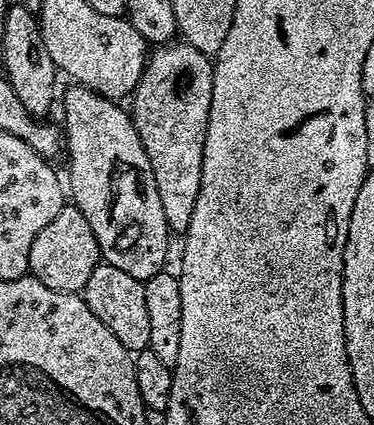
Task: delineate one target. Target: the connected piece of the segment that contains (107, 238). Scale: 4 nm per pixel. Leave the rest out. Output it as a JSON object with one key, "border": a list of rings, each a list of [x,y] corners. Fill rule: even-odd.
{"border":[[[76,84],[70,85],[70,90],[65,94],[65,126],[63,125],[63,142],[64,145],[67,147],[67,154],[69,150],[69,182],[67,178],[67,190],[68,193],[71,195],[71,202],[72,205],[77,206],[83,212],[83,216],[87,216],[87,224],[91,224],[91,232],[95,232],[95,240],[99,244],[99,248],[101,249],[101,256],[102,259],[108,265],[114,266],[115,268],[120,268],[123,272],[128,272],[130,276],[135,276],[141,282],[146,282],[151,276],[155,276],[156,274],[162,273],[166,269],[165,266],[165,257],[169,254],[169,238],[171,239],[171,231],[169,225],[167,224],[167,216],[163,216],[163,204],[159,201],[159,188],[155,188],[155,172],[151,172],[151,160],[147,160],[147,152],[143,148],[143,144],[139,140],[139,132],[135,128],[135,124],[133,123],[130,111],[128,109],[125,110],[123,107],[124,105],[118,104],[114,99],[105,98],[102,94],[96,94],[93,90],[89,90],[85,86],[79,86]]]}

